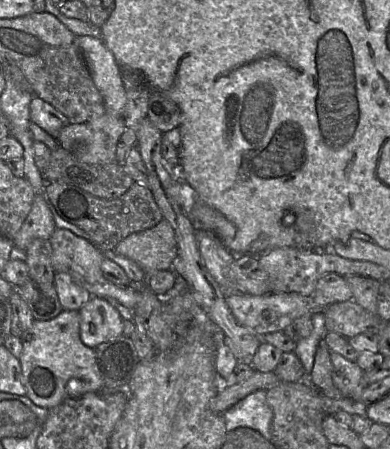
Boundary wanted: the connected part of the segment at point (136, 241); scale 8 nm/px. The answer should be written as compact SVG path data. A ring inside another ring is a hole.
M163 218L156 226L122 240L115 253L134 260L144 272L171 270L178 255L175 230Z

